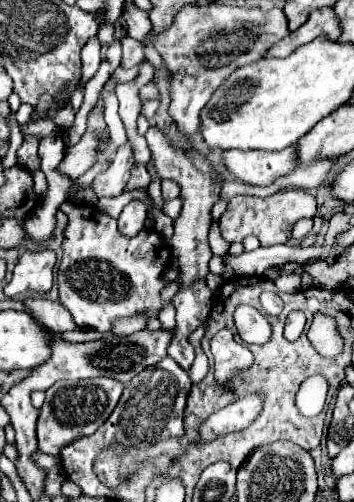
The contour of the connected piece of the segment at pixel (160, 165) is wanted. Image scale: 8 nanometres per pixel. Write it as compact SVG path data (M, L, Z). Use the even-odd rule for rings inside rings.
M149 128L145 138L149 142L151 160L153 160L153 166L157 170L157 176L171 178L171 180L179 182L179 186L181 186L183 210L181 210L179 218L175 220L175 234L169 240L171 254L179 258L179 266L181 266L181 292L173 298L173 306L177 308L177 328L175 328L175 336L167 348L167 354L183 370L189 370L193 360L195 360L195 350L187 338L195 328L199 328L205 322L205 318L211 312L213 292L207 288L205 276L209 272L207 262L213 254L211 254L211 248L207 242L207 234L209 234L209 226L211 226L211 206L219 200L221 176L211 174L213 166L199 152L169 144L169 140L157 128Z

